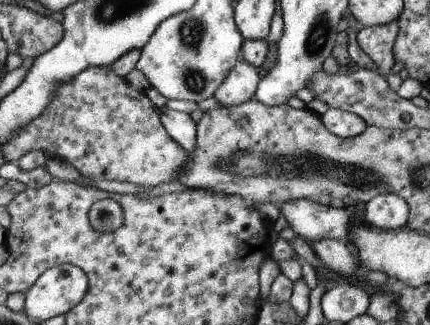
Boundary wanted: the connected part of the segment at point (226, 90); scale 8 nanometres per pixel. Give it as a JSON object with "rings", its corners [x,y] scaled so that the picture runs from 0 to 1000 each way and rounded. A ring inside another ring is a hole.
{"rings":[[[558,178],[556,197],[530,225],[500,286],[502,314],[512,314],[514,329],[535,329],[586,311],[605,249],[602,206]]]}

